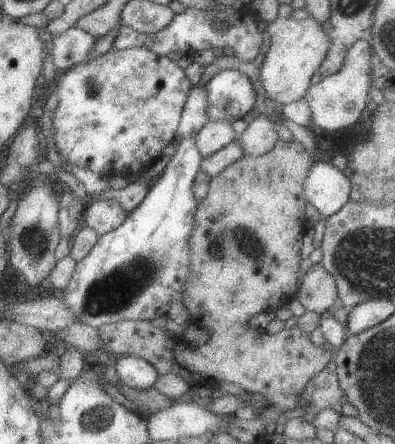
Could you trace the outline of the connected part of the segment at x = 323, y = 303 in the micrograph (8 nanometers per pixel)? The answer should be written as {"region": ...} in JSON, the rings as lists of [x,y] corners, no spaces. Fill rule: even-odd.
{"region":[[[312,264],[303,275],[298,300],[304,310],[319,315],[337,303],[335,281],[320,264]]]}

